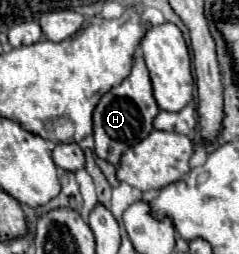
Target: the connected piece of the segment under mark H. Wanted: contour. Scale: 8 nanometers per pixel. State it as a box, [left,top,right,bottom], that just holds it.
[92,55,160,165]

